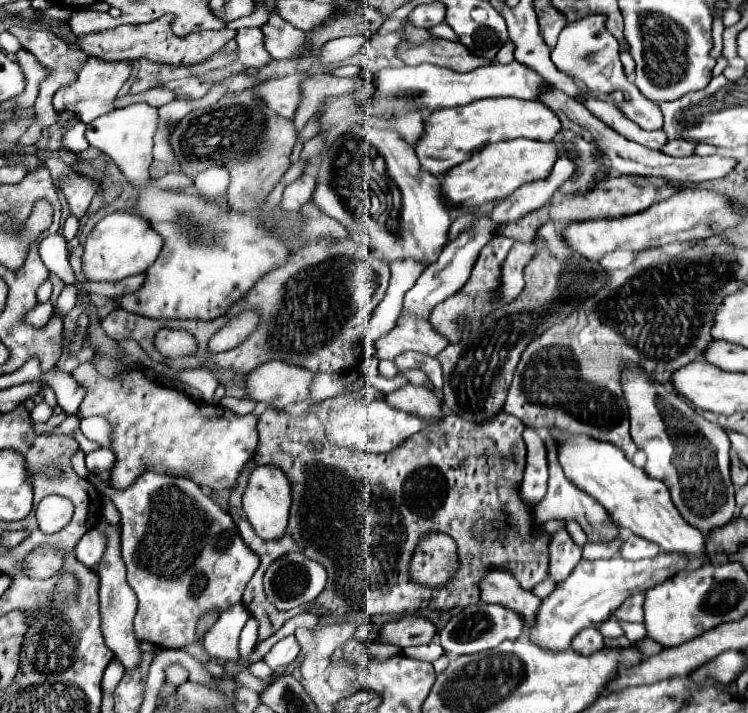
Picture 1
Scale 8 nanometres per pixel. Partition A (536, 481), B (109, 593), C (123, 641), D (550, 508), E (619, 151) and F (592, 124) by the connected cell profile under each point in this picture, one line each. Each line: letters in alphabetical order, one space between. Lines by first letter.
A
B C
D
E F

